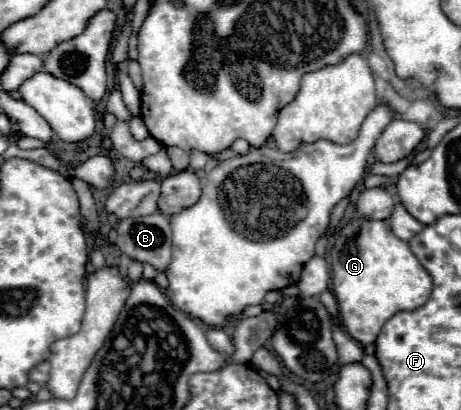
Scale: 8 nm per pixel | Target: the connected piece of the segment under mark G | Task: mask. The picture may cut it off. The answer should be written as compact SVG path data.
M345 219L333 239L331 267L341 323L361 345L375 343L379 329L395 313L421 307L433 287L429 273L411 253L407 241L397 239L385 221Z

